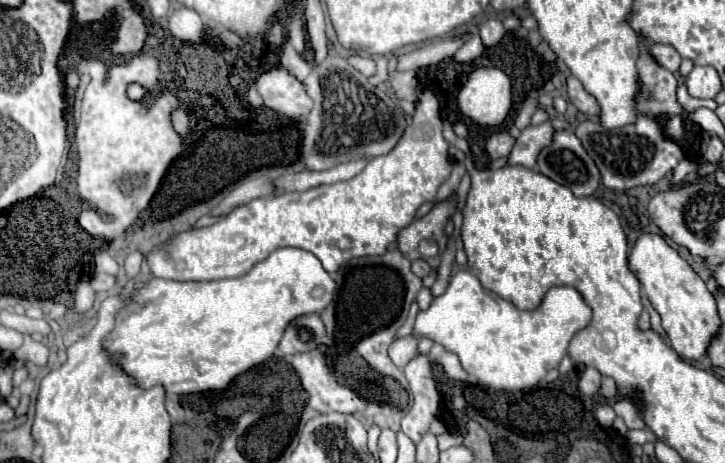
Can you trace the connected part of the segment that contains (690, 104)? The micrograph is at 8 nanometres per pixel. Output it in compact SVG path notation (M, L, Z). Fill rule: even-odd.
M678 86L676 96L678 96L678 104L682 106L682 114L680 114L680 118L682 118L682 120L686 120L690 112L694 112L694 110L698 110L698 108L702 108L702 106L706 106L706 104L708 104L706 100L700 100L700 98L690 96L690 94L688 94L688 90L686 90L686 86Z

